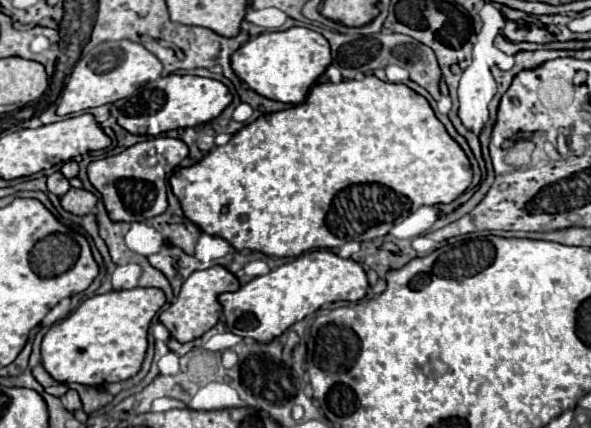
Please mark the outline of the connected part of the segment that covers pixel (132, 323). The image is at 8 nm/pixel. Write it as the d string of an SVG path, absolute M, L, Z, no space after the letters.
M131 288L87 298L73 314L53 324L41 344L41 362L59 382L79 382L87 386L107 386L135 376L147 352L147 332L151 318L165 304L159 288Z

